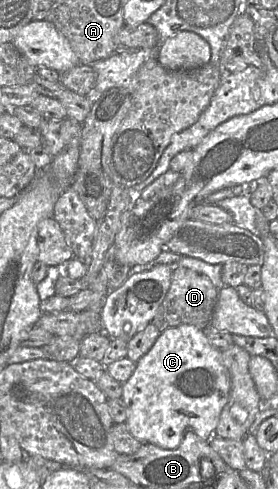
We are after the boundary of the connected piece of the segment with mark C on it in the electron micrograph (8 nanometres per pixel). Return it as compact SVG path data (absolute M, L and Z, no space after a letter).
M182 324L176 327L168 328L160 333L153 347L136 362L136 368L133 374L122 384L121 398L125 403L127 413L127 419L125 422L130 433L143 444L151 443L164 449L177 448L180 445L186 431L193 431L200 438L210 441L219 422L221 412L228 402L230 387L231 384L228 371L222 361L222 350L213 347L209 343L204 330L189 324Z

